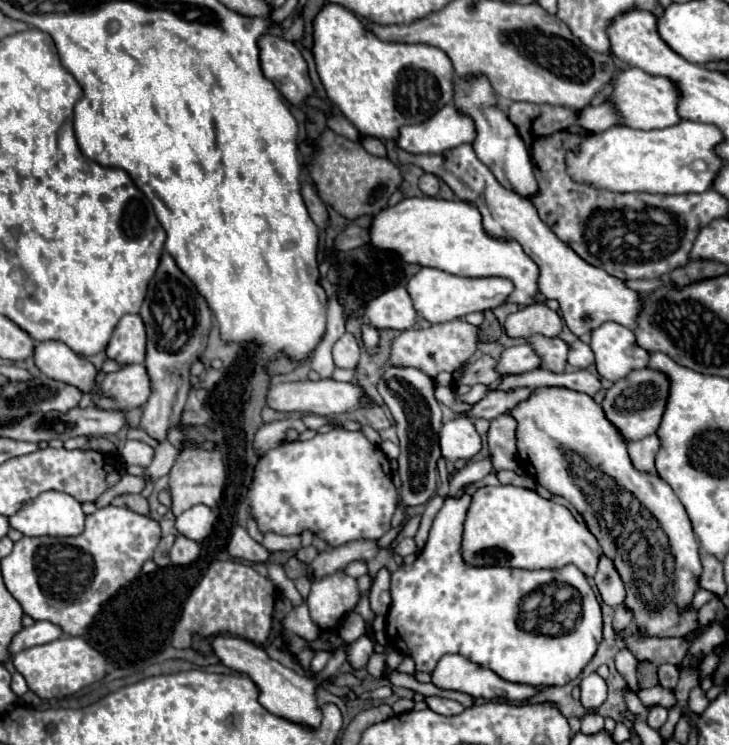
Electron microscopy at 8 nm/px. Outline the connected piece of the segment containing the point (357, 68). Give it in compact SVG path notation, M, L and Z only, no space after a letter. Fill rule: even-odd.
M325 4L317 14L313 38L313 58L327 98L363 136L397 140L401 126L421 124L453 100L455 72L441 48L381 42L361 26L351 10L337 4Z

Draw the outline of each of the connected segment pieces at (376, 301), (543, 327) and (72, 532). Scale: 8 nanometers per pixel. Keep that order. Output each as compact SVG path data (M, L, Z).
M395 286L365 304L365 318L375 328L407 330L417 322L417 312L403 286Z
M533 304L517 310L507 316L505 330L511 338L527 338L533 334L543 336L559 336L563 328L563 320L557 312L547 308L545 304Z
M41 492L35 500L23 504L15 516L9 516L9 524L25 536L77 536L83 532L83 520L81 504L65 492Z

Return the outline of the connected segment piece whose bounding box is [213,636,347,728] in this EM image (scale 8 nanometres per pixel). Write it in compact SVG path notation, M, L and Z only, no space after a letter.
M217 636L213 638L213 650L217 652L217 656L221 658L221 662L233 670L239 670L243 674L247 674L259 688L259 702L275 716L287 718L291 722L299 722L299 724L307 724L307 726L319 726L321 720L321 710L319 704L315 700L315 688L321 680L329 680L335 676L335 672L341 668L341 664L347 660L345 648L335 648L333 658L329 658L327 666L323 672L319 672L315 678L305 678L295 674L291 668L281 666L279 662L271 660L267 656L267 652L243 638L233 638L233 636Z

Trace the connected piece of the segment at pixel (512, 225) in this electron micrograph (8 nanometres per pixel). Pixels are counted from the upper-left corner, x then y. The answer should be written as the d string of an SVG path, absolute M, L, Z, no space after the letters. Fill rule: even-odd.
M471 144L455 146L443 154L437 155L412 155L402 154L401 164L417 164L425 172L443 178L449 188L467 202L473 202L481 216L487 234L495 238L513 238L517 240L527 256L539 266L539 290L545 298L555 298L561 306L561 314L569 330L577 336L595 330L603 322L617 322L631 330L635 330L635 320L639 318L639 292L627 288L625 280L607 274L603 268L595 268L579 258L569 244L559 240L555 232L539 218L537 208L523 200L519 194L503 188L491 170L475 156Z

